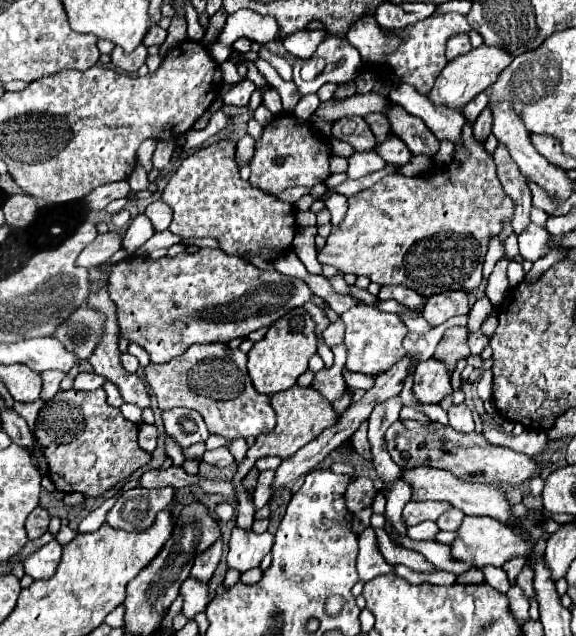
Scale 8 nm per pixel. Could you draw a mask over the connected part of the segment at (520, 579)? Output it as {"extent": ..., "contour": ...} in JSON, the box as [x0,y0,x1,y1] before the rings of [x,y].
{"extent":[515,564,535,600],"contour":[[[525,564],[523,570],[517,574],[515,584],[525,590],[525,594],[527,594],[529,600],[535,600],[535,592],[533,592],[533,570],[531,570],[527,564]]]}

